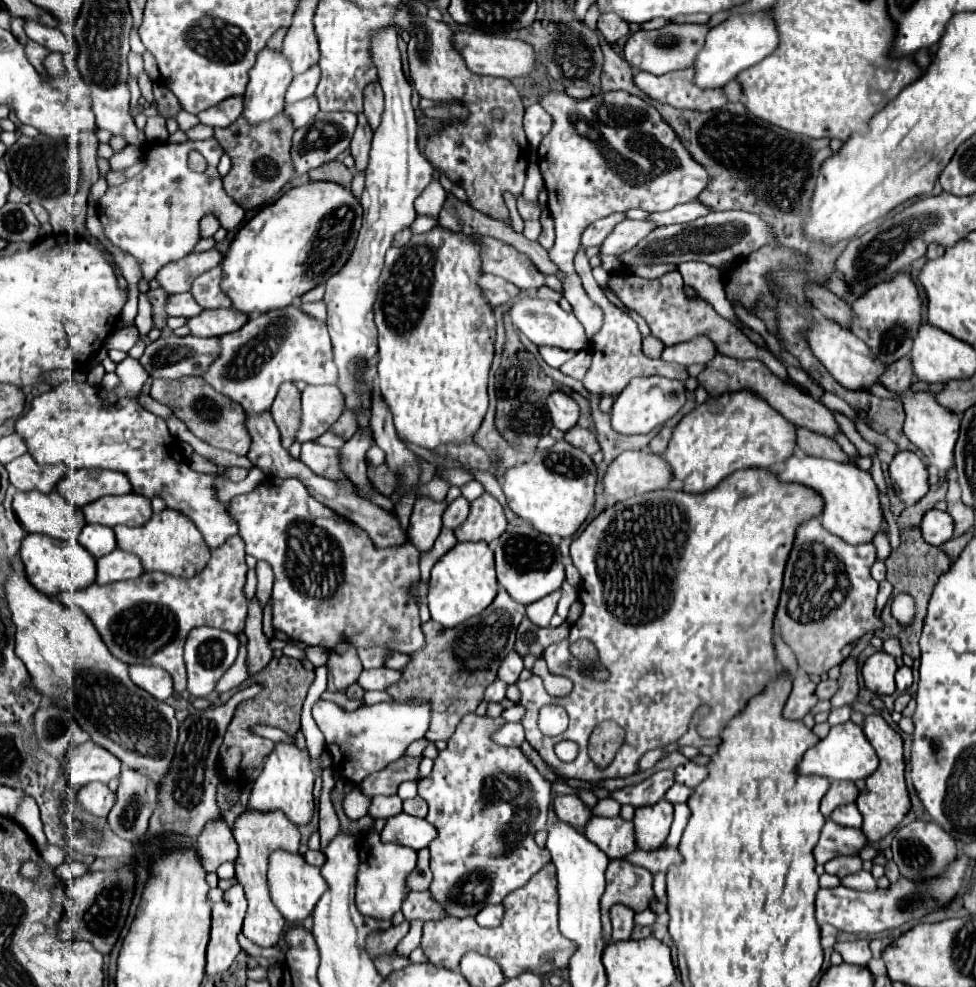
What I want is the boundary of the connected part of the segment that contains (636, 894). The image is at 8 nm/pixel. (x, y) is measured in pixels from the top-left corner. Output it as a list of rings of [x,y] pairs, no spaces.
[[[626,859],[610,861],[606,869],[606,891],[601,898],[602,927],[604,939],[610,937],[610,909],[614,905],[626,905],[636,911],[650,909],[654,901],[652,873],[628,863]]]

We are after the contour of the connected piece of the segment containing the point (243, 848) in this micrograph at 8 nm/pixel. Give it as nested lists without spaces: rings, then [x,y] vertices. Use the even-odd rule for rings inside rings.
[[[246,811],[240,819],[236,819],[232,833],[238,843],[236,879],[244,887],[244,893],[248,899],[248,911],[246,911],[242,933],[260,947],[274,947],[284,933],[286,921],[270,899],[268,877],[266,877],[268,859],[270,859],[270,853],[274,853],[274,849],[286,849],[288,853],[298,853],[300,831],[296,829],[296,825],[286,821],[286,817],[280,811],[276,811],[276,813],[250,813],[250,811]]]

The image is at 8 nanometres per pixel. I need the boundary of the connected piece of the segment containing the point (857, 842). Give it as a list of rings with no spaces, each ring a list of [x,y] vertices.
[[[826,819],[820,839],[814,847],[814,857],[818,865],[824,865],[834,855],[852,855],[858,853],[860,847],[866,843],[866,837],[860,829],[842,827],[830,819]]]

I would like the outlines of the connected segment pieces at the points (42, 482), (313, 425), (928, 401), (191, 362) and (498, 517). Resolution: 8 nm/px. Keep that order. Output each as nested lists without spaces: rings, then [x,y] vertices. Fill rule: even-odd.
[[[30,453],[16,457],[6,465],[6,471],[10,475],[10,483],[18,491],[40,491],[50,493],[56,489],[58,481],[66,475],[68,467],[64,463],[56,465],[38,465]]]
[[[308,385],[302,391],[302,417],[296,441],[306,443],[320,437],[342,415],[342,393],[336,385]]]
[[[906,391],[902,395],[904,411],[906,411],[906,421],[904,421],[904,435],[924,453],[926,463],[934,465],[938,469],[938,483],[934,489],[938,489],[942,483],[948,481],[950,471],[954,467],[954,445],[958,439],[958,427],[960,421],[956,415],[952,415],[948,409],[940,407],[934,399],[934,393],[922,393],[922,391]]]
[[[162,335],[158,341],[146,345],[144,355],[140,357],[140,365],[154,379],[180,379],[186,375],[202,375],[216,355],[218,355],[218,337],[200,339],[192,335],[186,335],[186,337]]]
[[[484,493],[470,503],[468,519],[454,533],[458,541],[492,543],[506,531],[506,525],[508,519],[504,515],[504,507],[490,493]]]

